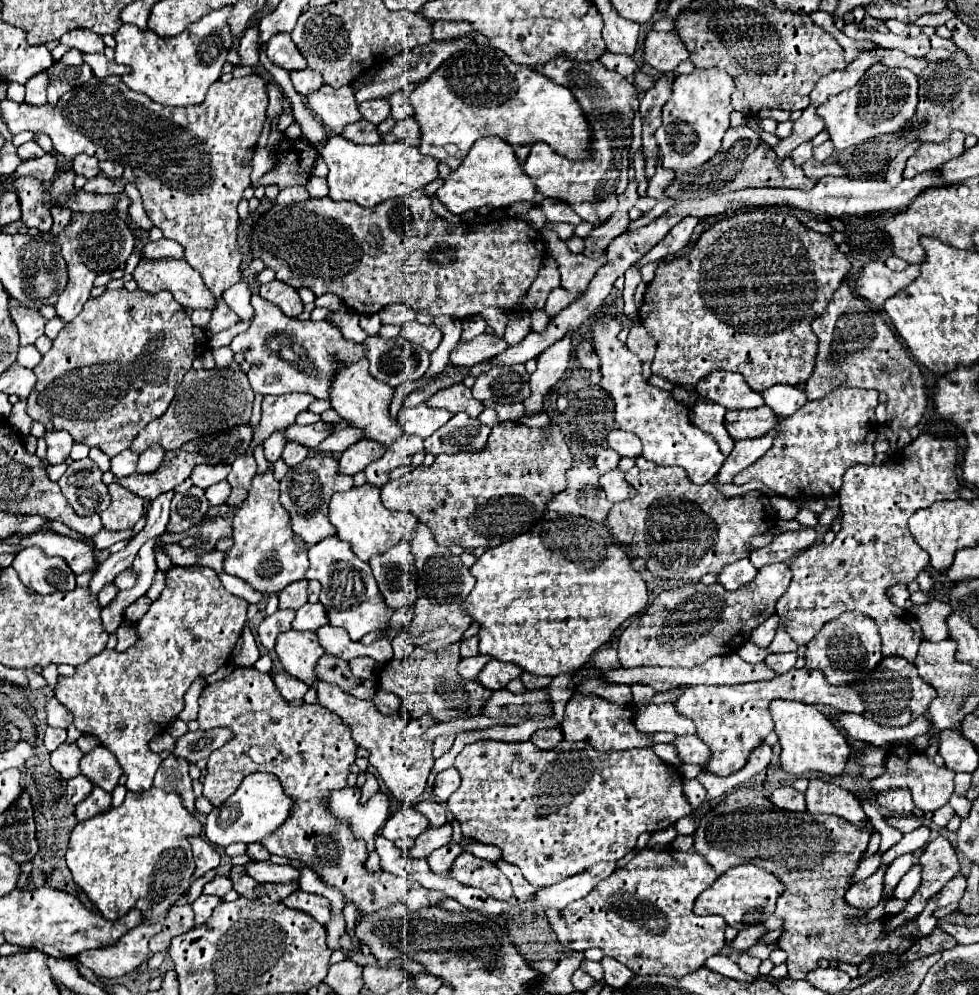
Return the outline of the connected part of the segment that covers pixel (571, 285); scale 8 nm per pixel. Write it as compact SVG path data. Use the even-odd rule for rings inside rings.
M545 231L543 233L547 253L559 263L559 273L561 273L561 287L567 289L569 293L579 293L587 287L587 283L593 279L595 271L605 263L605 255L601 257L585 257L583 253L573 255L565 241L559 239L555 231Z

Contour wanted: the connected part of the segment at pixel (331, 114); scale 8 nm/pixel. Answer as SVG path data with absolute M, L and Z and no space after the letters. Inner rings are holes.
M323 85L319 91L315 91L307 97L307 107L335 135L341 135L343 127L363 119L359 115L355 89L351 85L341 87L341 89Z

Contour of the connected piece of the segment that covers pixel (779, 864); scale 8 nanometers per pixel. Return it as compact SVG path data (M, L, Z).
M751 789L751 805L745 805L741 809L723 813L723 803L707 811L695 831L695 853L701 853L707 857L711 867L717 871L717 875L723 875L727 869L743 863L757 865L761 869L767 869L773 873L783 885L785 893L777 899L777 909L775 915L783 917L785 933L779 939L781 949L789 955L787 957L787 967L789 967L789 977L791 979L805 979L811 969L817 967L819 959L831 961L833 957L841 963L853 963L859 965L865 959L871 959L875 965L881 965L887 961L891 953L897 951L897 955L903 955L907 947L911 947L913 941L917 941L917 923L907 921L905 925L897 927L895 931L887 931L885 921L873 921L873 923L847 923L847 917L851 913L863 913L861 909L853 909L843 901L845 891L851 885L851 873L855 871L859 859L863 857L863 851L867 849L869 843L869 833L871 827L855 827L853 823L847 823L841 817L835 815L811 815L811 813L791 813L775 807L763 793Z

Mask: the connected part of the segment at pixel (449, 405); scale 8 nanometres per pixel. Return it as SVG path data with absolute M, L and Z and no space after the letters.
M463 383L451 385L449 389L443 389L439 393L435 393L429 401L429 407L439 407L439 409L447 409L451 413L459 413L459 411L467 411L471 417L477 417L485 407L483 403L479 403L477 399L473 399L471 389L465 387Z

